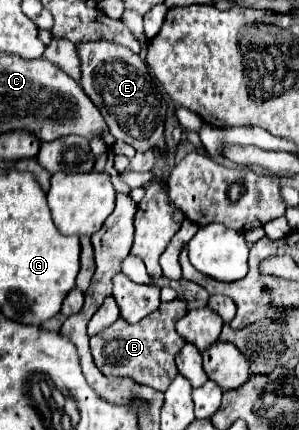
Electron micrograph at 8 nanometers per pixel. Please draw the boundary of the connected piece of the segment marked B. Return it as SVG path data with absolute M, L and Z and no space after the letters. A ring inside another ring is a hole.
M174 298L172 302L160 304L158 310L148 314L136 324L128 324L126 320L118 318L108 330L90 338L90 350L94 356L96 366L106 376L130 376L138 384L146 384L154 390L164 392L172 378L178 376L176 354L186 344L184 338L176 332L176 322L188 312L188 300Z

